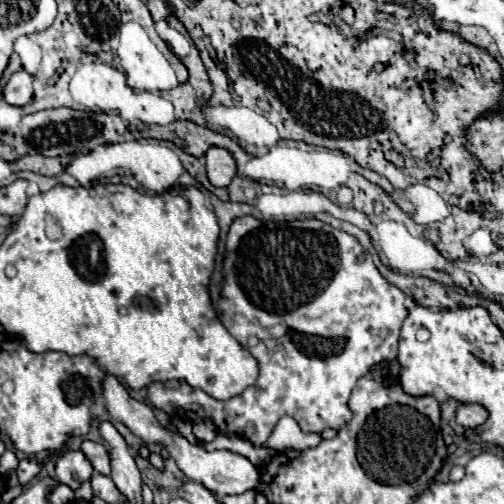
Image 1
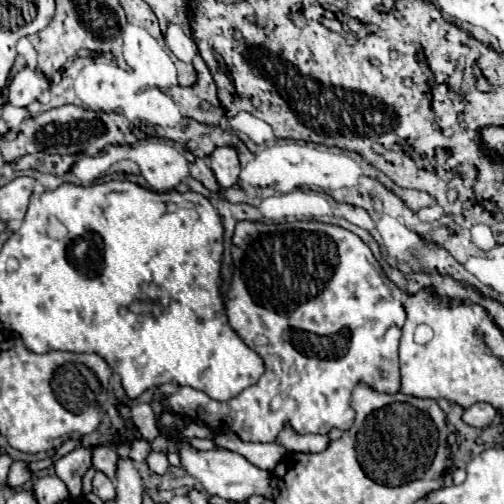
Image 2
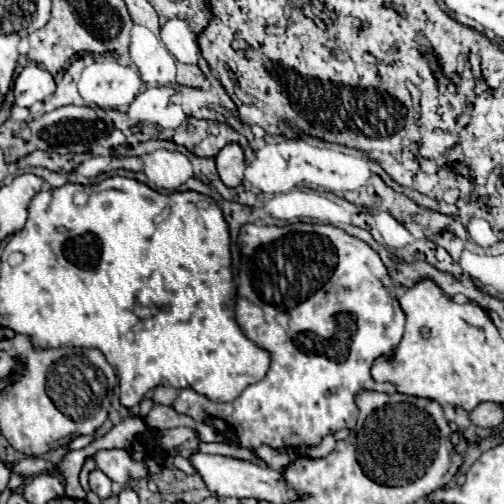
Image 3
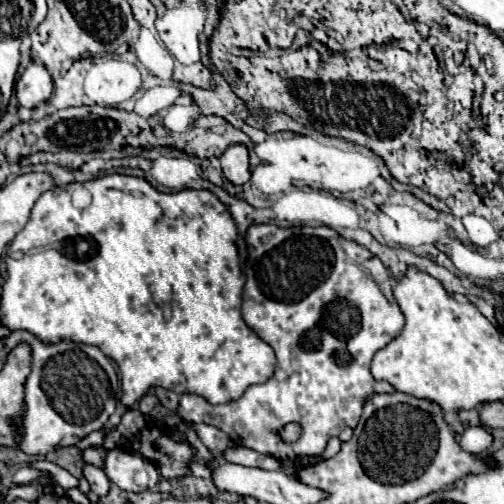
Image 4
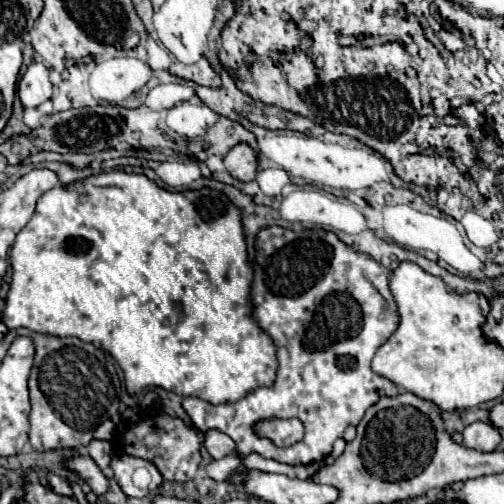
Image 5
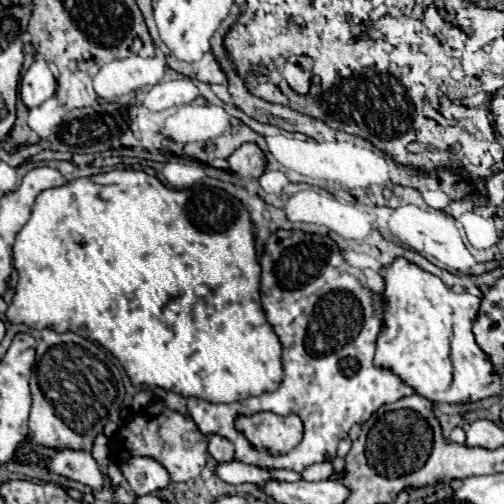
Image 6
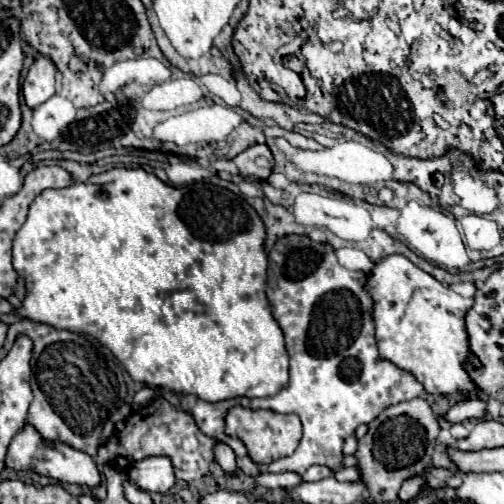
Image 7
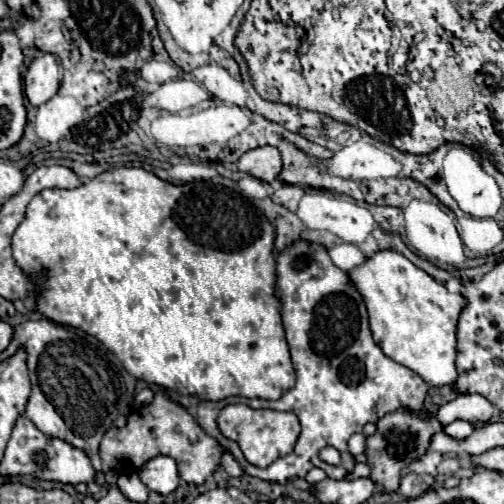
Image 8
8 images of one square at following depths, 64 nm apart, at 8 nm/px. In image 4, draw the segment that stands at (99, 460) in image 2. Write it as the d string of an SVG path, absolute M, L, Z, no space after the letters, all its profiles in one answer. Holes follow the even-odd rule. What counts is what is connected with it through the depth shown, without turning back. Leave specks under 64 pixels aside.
M122 448L106 452L102 470L118 488L126 492L150 490L158 484L160 478L158 468L150 460L144 460L142 456L136 456Z

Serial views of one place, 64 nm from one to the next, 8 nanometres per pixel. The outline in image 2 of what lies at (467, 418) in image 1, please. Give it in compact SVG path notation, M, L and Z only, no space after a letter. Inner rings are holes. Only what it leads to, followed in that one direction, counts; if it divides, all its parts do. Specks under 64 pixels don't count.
M484 402L466 408L464 414L462 414L462 420L468 426L474 426L474 428L486 428L486 426L492 424L494 418L496 418L496 410L490 404L484 404Z

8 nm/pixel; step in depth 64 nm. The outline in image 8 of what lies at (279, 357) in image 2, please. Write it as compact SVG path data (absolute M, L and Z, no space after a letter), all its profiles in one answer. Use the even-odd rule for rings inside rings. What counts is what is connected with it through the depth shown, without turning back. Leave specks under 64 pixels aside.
M298 240L296 244L290 244L288 248L284 248L284 252L276 254L276 286L274 286L274 290L276 290L276 296L280 298L280 304L282 304L282 308L280 308L282 324L286 330L286 340L290 346L290 356L292 356L294 372L296 372L294 388L284 392L284 396L278 400L260 400L260 398L246 400L242 396L230 396L220 402L200 402L196 418L200 420L200 426L204 428L204 432L208 432L226 450L232 452L232 456L238 460L238 464L244 468L244 472L248 476L256 476L256 478L262 478L268 482L286 484L288 478L294 478L294 476L304 478L310 468L318 466L322 470L326 470L326 474L330 478L342 480L354 468L354 458L350 456L348 446L346 446L348 438L354 432L362 430L364 424L376 422L380 416L394 412L398 408L410 408L414 414L422 414L428 384L416 372L408 370L406 366L400 366L398 362L394 362L382 354L382 350L372 340L368 312L366 312L366 304L364 304L360 292L354 288L348 272L344 272L332 264L328 250L324 246L312 244L306 240ZM228 404L248 404L250 408L274 408L274 410L282 410L282 412L294 412L302 422L302 434L296 442L296 450L290 452L286 458L272 462L268 468L256 468L254 464L248 464L248 460L244 460L244 454L240 452L240 446L236 442L230 442L228 438L224 438L222 432L218 430L216 416ZM326 446L334 446L340 452L342 460L338 466L330 466L320 460L318 454Z

